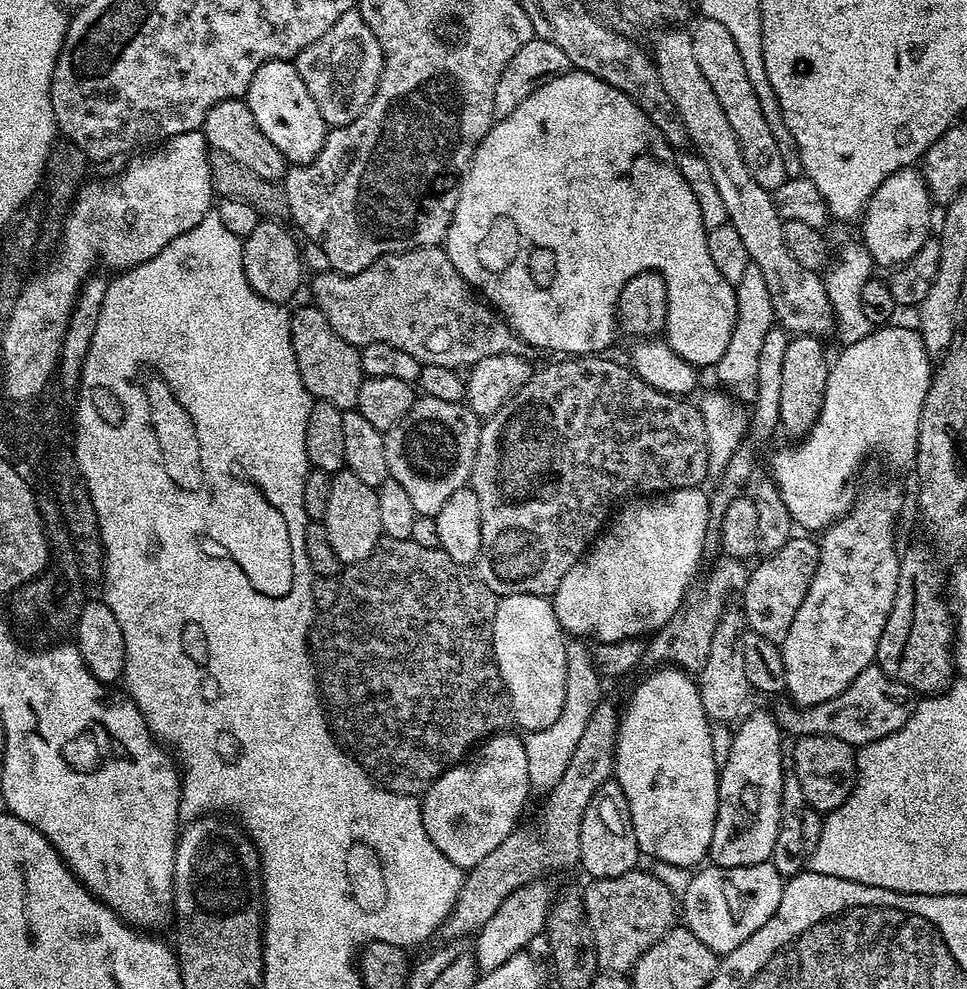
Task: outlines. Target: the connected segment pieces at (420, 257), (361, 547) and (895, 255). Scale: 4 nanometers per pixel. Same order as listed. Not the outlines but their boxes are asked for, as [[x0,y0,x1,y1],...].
[[311,247,529,370],[322,470,384,566],[859,167,933,270]]

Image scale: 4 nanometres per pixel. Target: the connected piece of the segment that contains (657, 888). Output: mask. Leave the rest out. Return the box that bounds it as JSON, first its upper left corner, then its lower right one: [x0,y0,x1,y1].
[582,870,678,973]

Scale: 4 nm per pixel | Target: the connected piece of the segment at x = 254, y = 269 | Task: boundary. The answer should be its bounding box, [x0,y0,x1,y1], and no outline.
[242,218,306,305]

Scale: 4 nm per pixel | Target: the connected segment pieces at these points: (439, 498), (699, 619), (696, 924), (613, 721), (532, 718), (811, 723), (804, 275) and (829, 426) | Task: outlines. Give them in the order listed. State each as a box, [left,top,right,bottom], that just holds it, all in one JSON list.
[[384,395,481,517],[644,555,750,674],[682,862,785,952],[439,702,621,941],[492,594,568,733],[774,663,918,746],[650,26,836,337],[770,327,934,534]]

